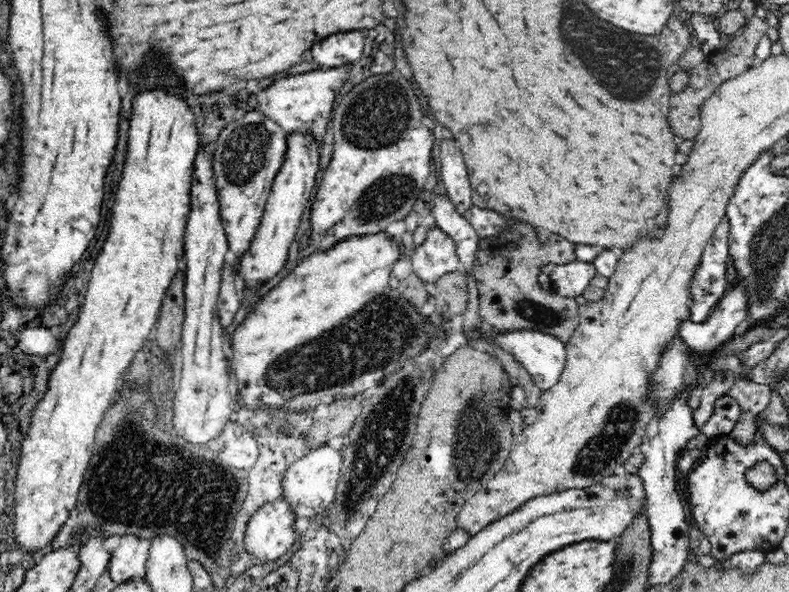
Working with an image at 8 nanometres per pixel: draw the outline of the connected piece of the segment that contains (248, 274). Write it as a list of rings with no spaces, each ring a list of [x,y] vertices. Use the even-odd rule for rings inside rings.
[[[292,132],[286,136],[286,158],[282,162],[282,168],[274,178],[265,204],[265,211],[261,218],[261,224],[250,243],[250,248],[239,256],[235,264],[235,271],[239,284],[244,288],[256,291],[262,284],[274,278],[286,264],[290,244],[296,238],[296,231],[300,226],[302,214],[306,210],[306,202],[312,196],[316,174],[318,174],[319,148],[317,140],[309,132]]]

